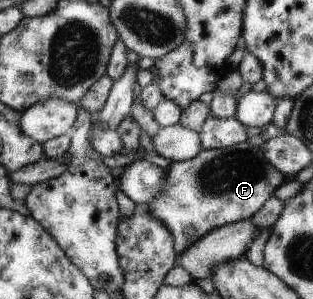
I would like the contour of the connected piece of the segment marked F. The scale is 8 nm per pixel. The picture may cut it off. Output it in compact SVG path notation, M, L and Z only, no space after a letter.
M247 141L218 149L201 149L192 159L171 161L165 168L166 177L162 184L162 191L143 210L149 211L151 217L166 227L174 238L176 258L184 253L188 246L196 243L204 234L214 231L221 225L231 224L245 219L251 219L265 201L273 196L272 192L280 187L287 177L273 165L269 164L261 147L251 146Z

